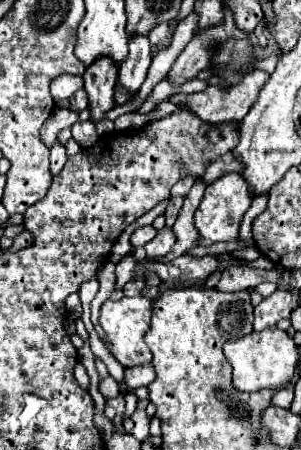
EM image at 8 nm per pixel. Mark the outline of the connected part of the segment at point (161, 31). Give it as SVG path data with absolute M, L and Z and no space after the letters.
M162 22L158 26L154 26L154 30L148 34L150 38L150 44L156 46L156 44L168 44L168 26Z

